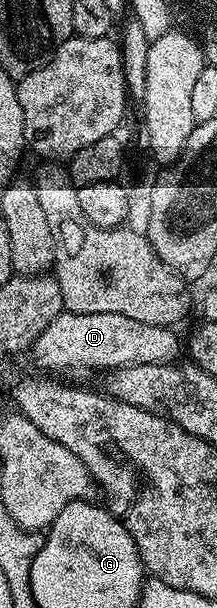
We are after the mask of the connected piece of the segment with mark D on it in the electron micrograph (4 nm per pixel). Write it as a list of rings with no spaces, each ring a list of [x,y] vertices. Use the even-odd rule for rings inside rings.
[[[63,311],[49,324],[47,331],[35,339],[31,358],[39,368],[46,369],[41,371],[65,379],[77,379],[73,377],[81,377],[92,369],[112,371],[128,365],[164,365],[176,358],[173,356],[177,353],[177,337],[173,332],[163,325],[127,319],[127,315]]]

